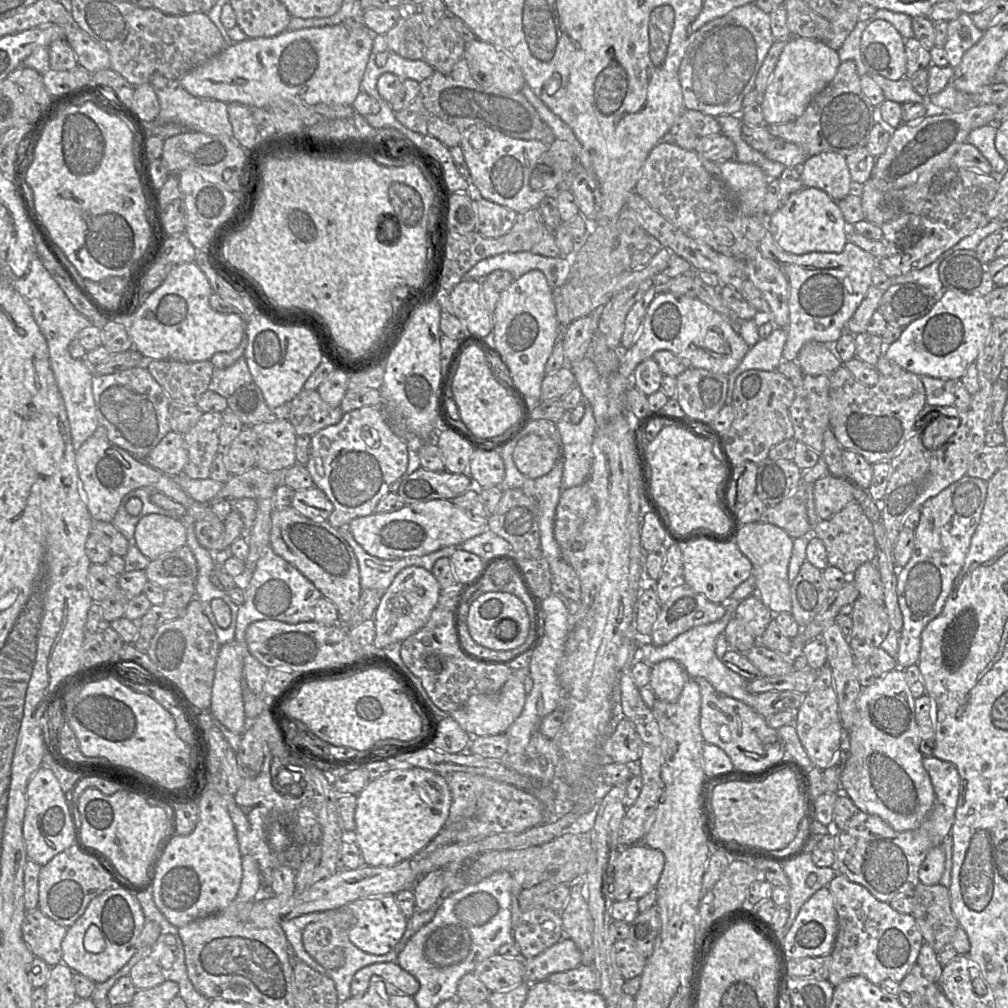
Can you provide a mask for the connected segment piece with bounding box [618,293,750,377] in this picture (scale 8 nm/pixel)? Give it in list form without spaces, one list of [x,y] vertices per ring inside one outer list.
[[[660,293],[647,307],[640,335],[620,354],[618,372],[630,377],[639,363],[657,351],[666,350],[686,360],[692,368],[727,375],[736,369],[749,348],[729,320],[704,302],[689,296]]]

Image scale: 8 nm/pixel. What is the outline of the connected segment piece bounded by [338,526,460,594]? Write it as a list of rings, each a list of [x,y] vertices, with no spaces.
[[[341,526],[338,529],[356,556],[362,589],[375,589],[383,591],[383,594],[391,585],[395,576],[404,568],[417,566],[431,572],[438,559],[450,558],[460,548],[460,546],[448,546],[424,556],[410,556],[396,560],[386,560],[368,554],[353,538],[347,526]]]

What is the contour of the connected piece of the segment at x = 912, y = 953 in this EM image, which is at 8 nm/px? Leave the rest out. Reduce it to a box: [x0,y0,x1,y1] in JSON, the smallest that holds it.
[828,874,924,987]

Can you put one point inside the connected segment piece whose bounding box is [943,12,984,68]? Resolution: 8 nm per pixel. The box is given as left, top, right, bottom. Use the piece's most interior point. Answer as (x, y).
(962, 33)

